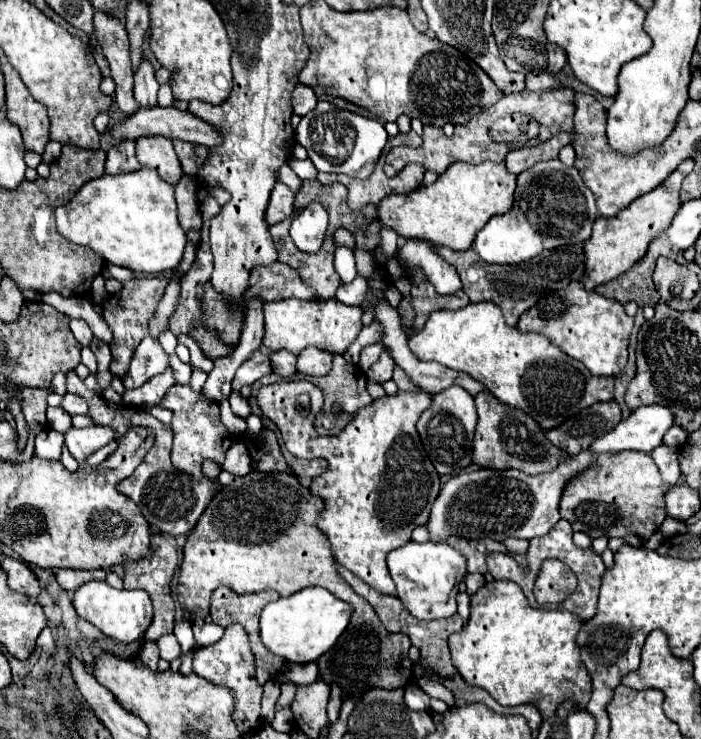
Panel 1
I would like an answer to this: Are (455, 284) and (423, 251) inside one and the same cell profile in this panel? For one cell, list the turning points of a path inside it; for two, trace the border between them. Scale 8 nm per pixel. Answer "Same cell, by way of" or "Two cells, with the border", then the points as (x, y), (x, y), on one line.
Same cell, by way of (443, 282)

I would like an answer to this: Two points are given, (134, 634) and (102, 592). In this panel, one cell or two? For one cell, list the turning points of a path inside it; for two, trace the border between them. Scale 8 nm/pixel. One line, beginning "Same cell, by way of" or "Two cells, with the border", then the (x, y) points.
Same cell, by way of (115, 614)

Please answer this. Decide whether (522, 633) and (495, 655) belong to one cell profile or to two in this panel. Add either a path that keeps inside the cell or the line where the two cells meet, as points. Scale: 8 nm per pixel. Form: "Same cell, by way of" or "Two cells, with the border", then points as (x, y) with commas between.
Same cell, by way of (496, 653)

